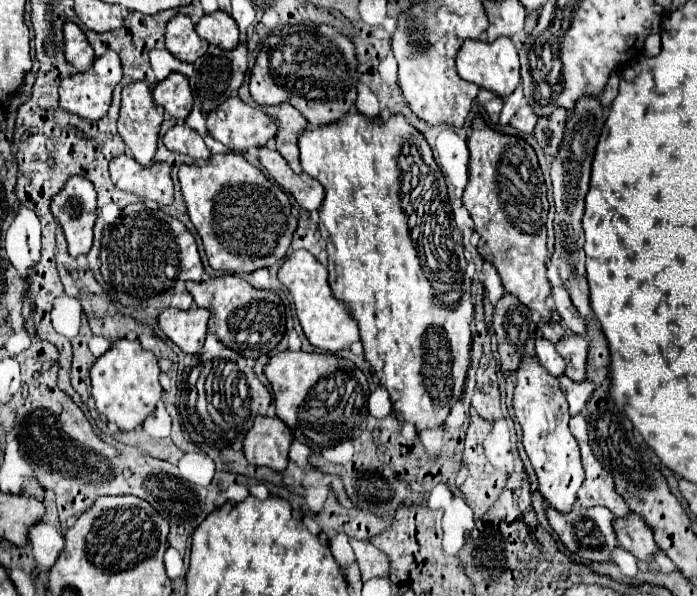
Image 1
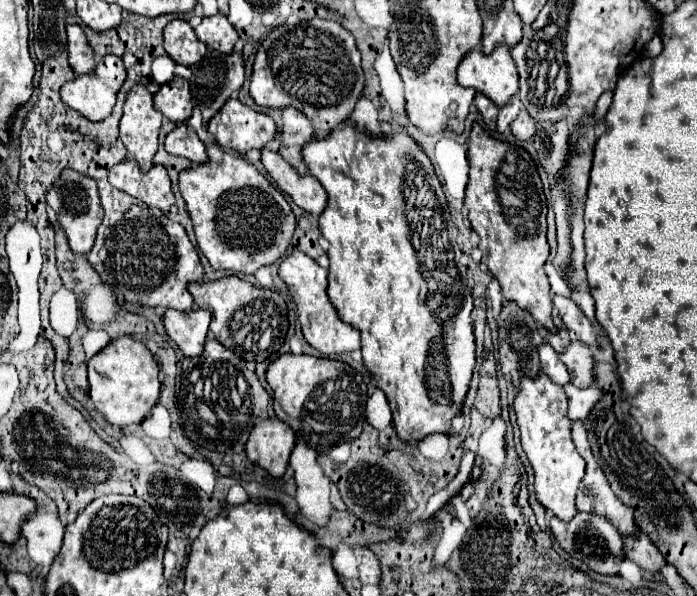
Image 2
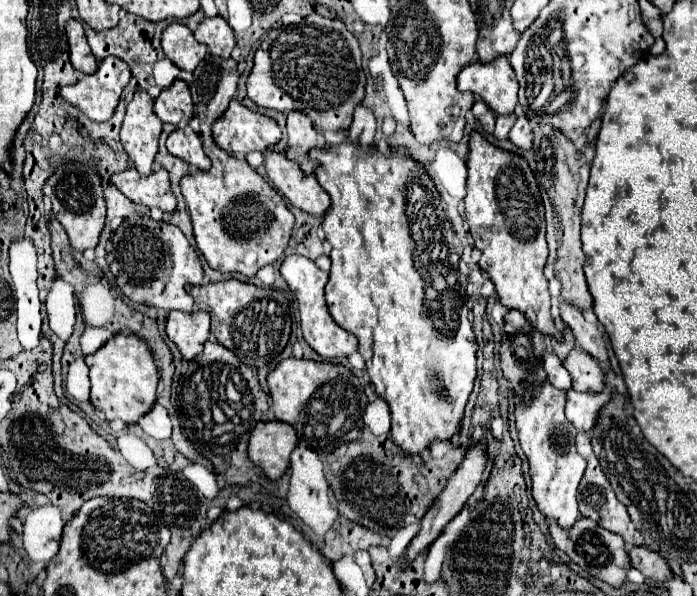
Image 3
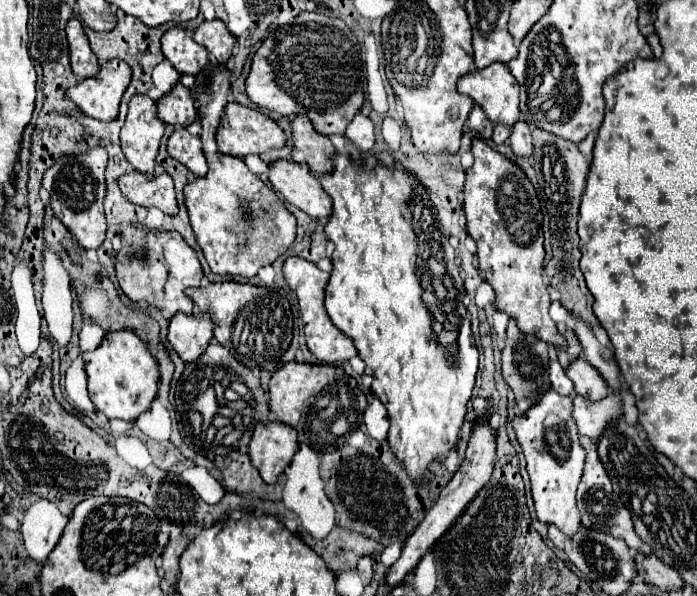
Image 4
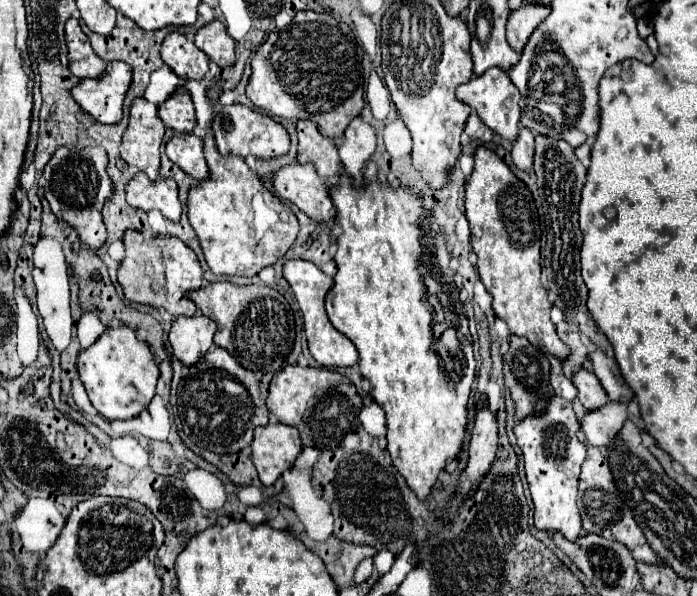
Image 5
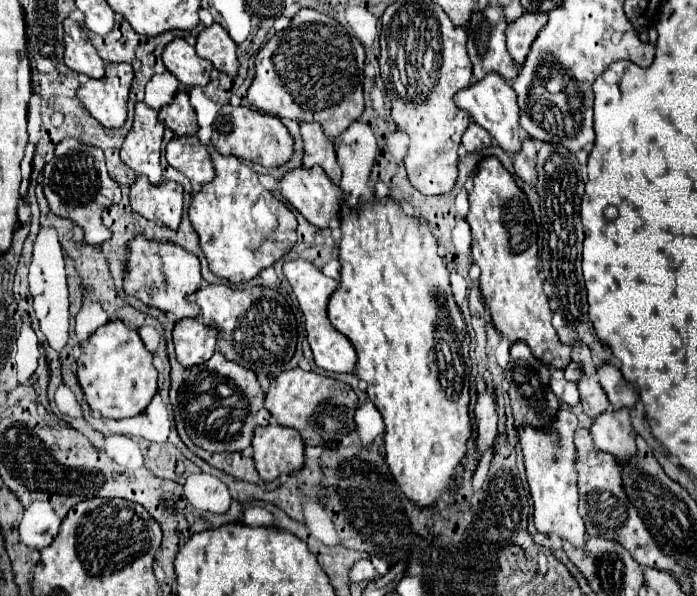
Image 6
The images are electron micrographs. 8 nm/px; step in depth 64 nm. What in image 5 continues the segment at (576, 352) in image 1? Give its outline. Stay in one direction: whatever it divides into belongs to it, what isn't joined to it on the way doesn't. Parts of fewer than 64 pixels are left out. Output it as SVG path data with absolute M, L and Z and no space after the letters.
M578 370L572 378L574 386L578 388L578 398L582 402L582 406L586 410L596 410L596 408L602 408L606 402L608 402L608 396L604 392L604 388L600 386L600 380L596 378L594 372L588 372L588 370Z

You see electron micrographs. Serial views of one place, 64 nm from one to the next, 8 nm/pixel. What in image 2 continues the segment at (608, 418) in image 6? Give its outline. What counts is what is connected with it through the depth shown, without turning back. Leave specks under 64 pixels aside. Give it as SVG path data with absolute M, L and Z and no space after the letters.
M566 384L564 390L568 396L568 418L574 422L576 420L586 422L586 418L590 416L590 410L600 400L600 388L596 388L596 386L576 388L574 384Z

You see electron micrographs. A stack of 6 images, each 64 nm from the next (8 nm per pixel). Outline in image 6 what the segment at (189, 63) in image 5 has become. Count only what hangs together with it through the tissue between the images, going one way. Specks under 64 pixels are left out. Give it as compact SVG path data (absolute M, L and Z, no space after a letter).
M174 38L164 48L162 60L166 70L178 78L184 90L206 86L210 82L210 72L214 66L210 64L210 60L202 60L184 38Z

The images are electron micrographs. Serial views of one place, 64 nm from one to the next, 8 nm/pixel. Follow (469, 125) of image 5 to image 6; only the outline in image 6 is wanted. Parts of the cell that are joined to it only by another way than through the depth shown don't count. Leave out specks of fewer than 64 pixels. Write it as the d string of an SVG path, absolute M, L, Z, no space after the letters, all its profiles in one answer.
M474 122L468 126L466 134L462 136L462 146L464 146L464 150L468 154L478 154L478 150L488 148L490 144L492 144L490 134L484 128L480 128L478 124L474 124Z

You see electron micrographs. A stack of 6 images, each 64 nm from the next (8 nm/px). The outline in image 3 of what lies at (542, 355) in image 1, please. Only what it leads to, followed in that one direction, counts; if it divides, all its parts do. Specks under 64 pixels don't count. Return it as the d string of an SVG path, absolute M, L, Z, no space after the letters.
M544 354L544 370L548 374L548 382L560 390L570 390L572 388L572 380L568 370L564 368L564 364L554 356L554 354Z

